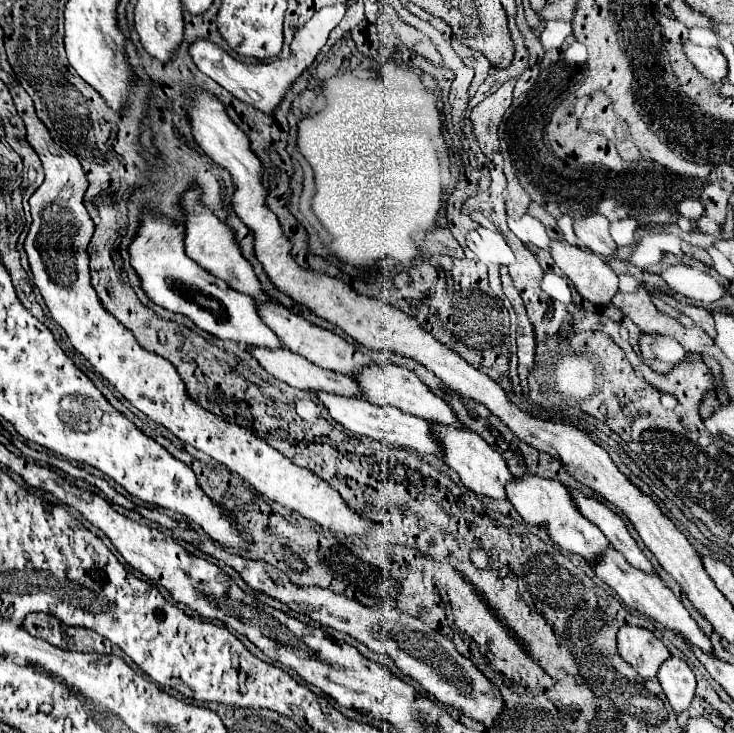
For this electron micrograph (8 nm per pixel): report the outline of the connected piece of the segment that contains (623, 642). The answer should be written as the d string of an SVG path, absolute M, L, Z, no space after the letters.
M622 625L618 629L618 655L644 679L654 679L660 665L670 657L670 651L652 631Z

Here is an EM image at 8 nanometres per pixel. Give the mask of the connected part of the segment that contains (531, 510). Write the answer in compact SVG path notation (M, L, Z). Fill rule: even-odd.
M524 473L520 477L514 477L506 485L506 497L528 525L546 523L546 531L554 543L558 543L566 551L574 551L574 553L586 557L588 561L594 559L594 555L598 555L598 551L602 551L602 547L606 547L606 543L608 543L608 539L602 535L602 531L594 523L590 523L574 507L574 503L570 503L570 495L560 481Z

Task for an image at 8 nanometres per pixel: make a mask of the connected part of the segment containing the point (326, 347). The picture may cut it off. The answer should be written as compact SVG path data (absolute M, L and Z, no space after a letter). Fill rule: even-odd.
M254 301L254 305L256 305L260 319L276 333L276 337L280 339L280 343L284 347L290 347L290 351L298 351L300 355L306 355L306 359L310 359L312 363L318 363L320 367L326 367L326 369L332 369L332 371L344 371L346 375L352 377L354 371L358 371L358 367L362 367L362 363L372 363L370 357L362 355L360 351L354 351L354 347L348 341L344 341L342 337L338 337L336 333L312 325L302 315L292 313L290 309L286 309L280 303Z

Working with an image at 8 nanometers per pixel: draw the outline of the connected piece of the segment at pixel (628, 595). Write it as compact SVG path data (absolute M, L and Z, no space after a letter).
M608 545L608 547L594 559L594 563L592 563L590 567L594 569L594 573L596 573L604 583L608 583L608 585L622 597L622 601L624 601L628 607L632 607L632 609L636 609L638 613L642 613L642 615L646 615L646 617L650 617L650 619L662 623L664 627L668 627L668 629L674 631L676 635L684 635L684 637L688 639L688 643L702 647L702 651L710 651L710 653L712 653L712 645L710 645L708 637L698 629L696 621L694 621L694 619L690 617L690 613L684 609L684 605L680 603L680 599L670 591L670 587L668 587L658 575L644 573L644 571L632 567L632 565L624 559L624 555L622 555L620 551L616 551L612 545Z

